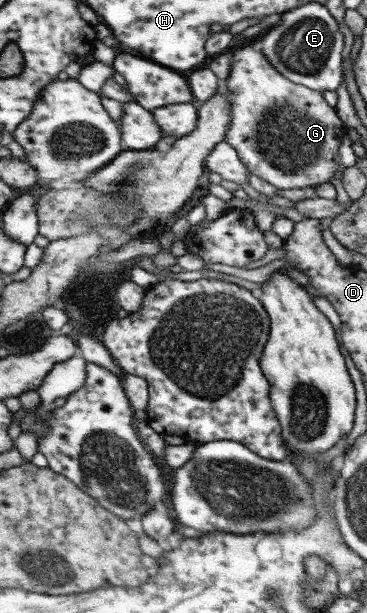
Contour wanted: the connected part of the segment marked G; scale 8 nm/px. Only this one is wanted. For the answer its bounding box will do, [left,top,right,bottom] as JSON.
[223,41,345,189]

